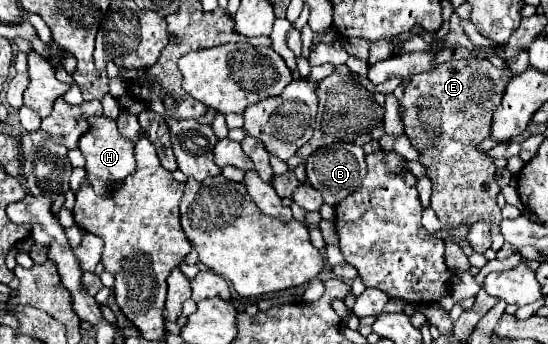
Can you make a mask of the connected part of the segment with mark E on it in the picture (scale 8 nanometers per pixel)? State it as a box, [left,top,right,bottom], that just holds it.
[400,59,510,252]

